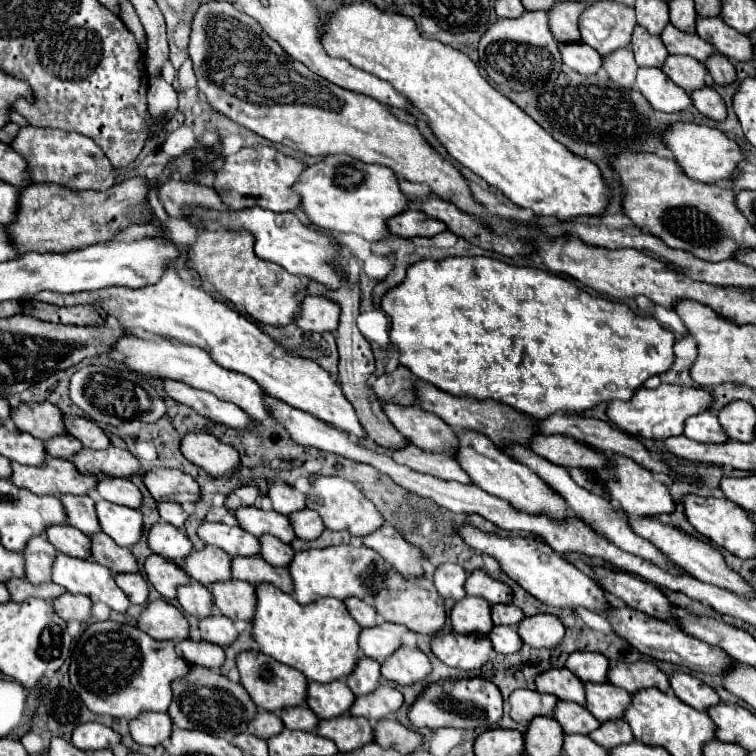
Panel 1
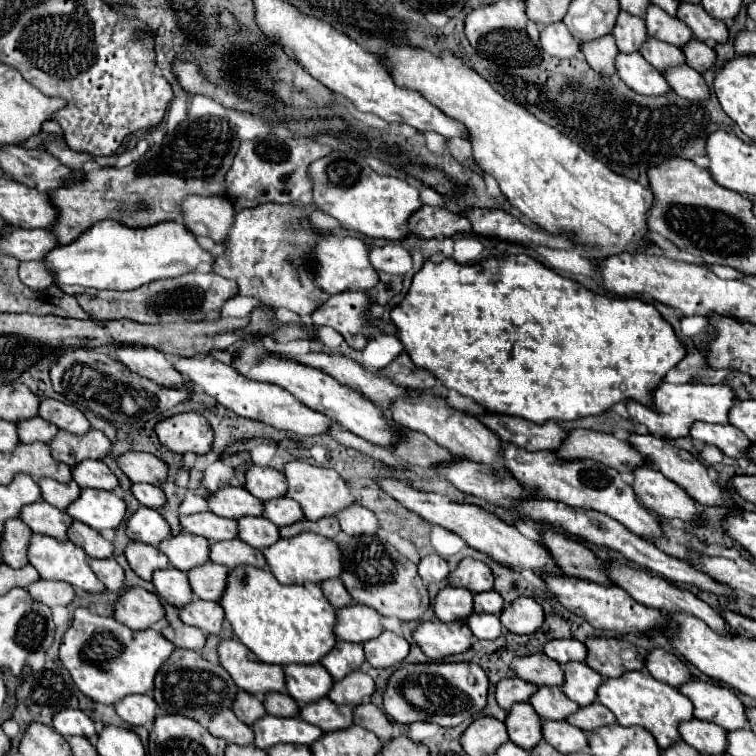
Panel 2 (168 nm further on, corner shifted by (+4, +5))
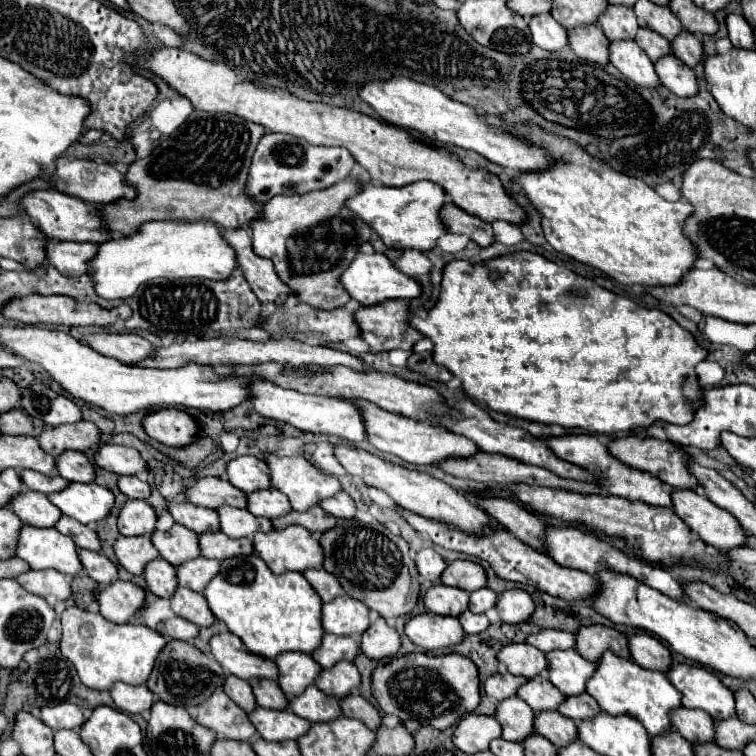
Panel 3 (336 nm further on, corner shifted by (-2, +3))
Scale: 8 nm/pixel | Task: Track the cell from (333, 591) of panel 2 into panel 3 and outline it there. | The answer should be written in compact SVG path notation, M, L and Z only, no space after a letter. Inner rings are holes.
M305 569L303 577L319 593L321 601L331 601L331 599L335 599L335 595L339 595L343 591L341 585L335 581L335 577L331 577L325 569Z

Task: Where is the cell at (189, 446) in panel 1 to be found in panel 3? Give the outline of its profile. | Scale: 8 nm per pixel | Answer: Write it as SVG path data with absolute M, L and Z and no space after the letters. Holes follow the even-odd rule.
M159 409L141 421L145 433L169 447L189 445L199 427L197 421L179 409Z

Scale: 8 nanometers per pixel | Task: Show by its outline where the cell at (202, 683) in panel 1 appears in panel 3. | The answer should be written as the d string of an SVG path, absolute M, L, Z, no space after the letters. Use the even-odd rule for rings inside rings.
M173 639L161 649L161 653L155 661L155 667L147 679L147 687L161 701L191 709L191 707L199 705L199 701L205 701L217 687L221 687L223 677L225 677L225 671L213 657L201 653L193 643Z

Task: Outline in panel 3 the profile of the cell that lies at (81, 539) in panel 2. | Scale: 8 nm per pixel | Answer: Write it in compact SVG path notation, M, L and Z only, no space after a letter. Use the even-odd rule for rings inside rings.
M61 515L61 519L55 523L55 529L59 533L71 537L77 547L83 547L89 551L99 551L99 547L101 547L97 533L89 525L83 525L83 523L79 523L67 515Z

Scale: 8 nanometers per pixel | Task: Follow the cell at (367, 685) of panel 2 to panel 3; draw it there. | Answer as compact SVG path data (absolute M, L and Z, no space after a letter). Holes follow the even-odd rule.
M339 661L331 669L321 669L315 681L315 685L323 693L329 693L335 699L343 699L343 695L357 693L359 683L361 683L359 671L351 661Z

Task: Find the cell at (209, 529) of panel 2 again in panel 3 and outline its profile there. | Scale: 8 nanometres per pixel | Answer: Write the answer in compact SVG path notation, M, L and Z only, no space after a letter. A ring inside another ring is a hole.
M169 501L167 503L167 511L175 519L175 523L195 531L197 535L205 533L207 529L219 529L219 519L215 517L213 509L199 507L199 505L193 505L193 503Z

